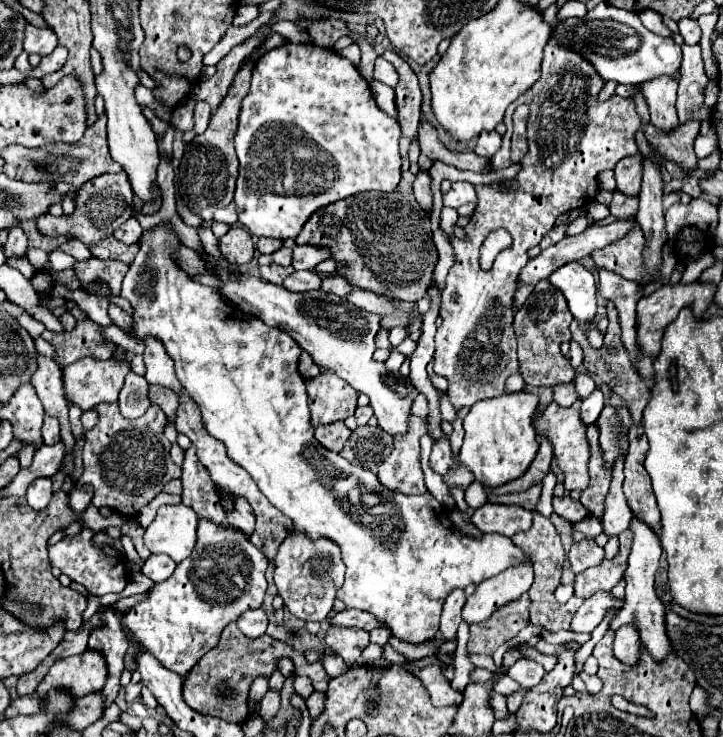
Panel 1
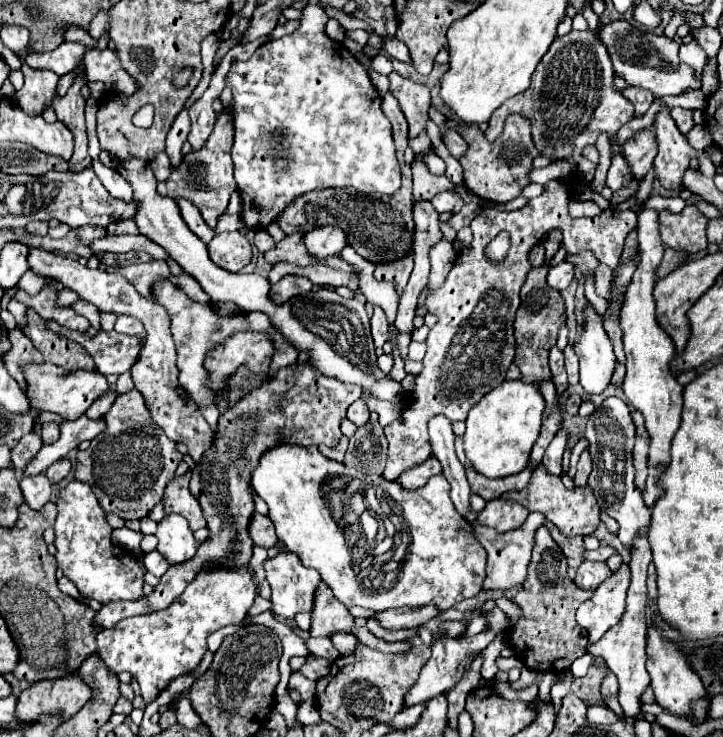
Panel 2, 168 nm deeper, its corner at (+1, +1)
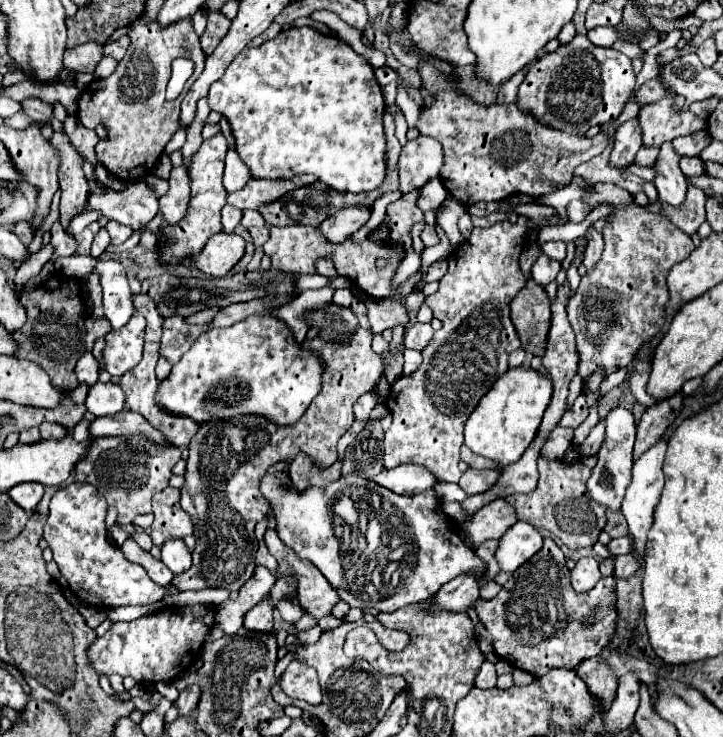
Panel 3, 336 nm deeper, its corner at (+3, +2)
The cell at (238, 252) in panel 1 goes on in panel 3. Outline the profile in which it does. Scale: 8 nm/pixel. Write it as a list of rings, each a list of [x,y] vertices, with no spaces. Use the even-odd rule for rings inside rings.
[[[217,233],[203,247],[201,255],[195,259],[195,267],[205,275],[225,277],[233,265],[243,257],[245,241],[239,235]]]

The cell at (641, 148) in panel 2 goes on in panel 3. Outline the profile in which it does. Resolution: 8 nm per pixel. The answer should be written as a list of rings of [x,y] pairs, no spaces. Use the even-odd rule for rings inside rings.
[[[667,89],[667,97],[647,103],[639,111],[639,123],[643,129],[643,145],[661,147],[665,141],[673,141],[679,135],[691,135],[703,131],[707,123],[689,109],[677,109],[673,91]]]

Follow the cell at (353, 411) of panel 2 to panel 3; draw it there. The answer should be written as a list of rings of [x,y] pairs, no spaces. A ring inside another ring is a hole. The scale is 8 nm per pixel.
[[[371,391],[371,393],[365,393],[361,395],[355,405],[353,405],[353,411],[355,411],[355,419],[361,419],[361,421],[369,421],[369,415],[373,411],[373,407],[377,405],[377,395]]]

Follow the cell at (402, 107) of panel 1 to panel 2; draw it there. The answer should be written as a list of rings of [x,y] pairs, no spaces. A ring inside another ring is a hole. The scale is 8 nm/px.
[[[387,92],[383,96],[383,112],[391,120],[393,126],[393,140],[397,146],[397,156],[403,174],[403,186],[393,196],[379,196],[379,194],[363,194],[355,188],[329,188],[319,192],[309,192],[307,196],[299,196],[291,208],[279,218],[279,226],[285,234],[295,234],[303,230],[315,230],[321,226],[341,226],[347,232],[349,244],[369,262],[381,264],[387,260],[399,260],[411,252],[415,222],[413,222],[413,180],[411,180],[411,166],[405,164],[403,152],[407,148],[409,138],[409,124],[399,106],[399,100]]]

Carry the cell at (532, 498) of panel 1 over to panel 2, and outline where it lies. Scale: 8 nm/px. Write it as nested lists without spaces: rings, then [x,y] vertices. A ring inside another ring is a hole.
[[[541,464],[535,468],[535,472],[531,476],[531,484],[527,488],[523,488],[523,492],[507,494],[501,498],[511,498],[511,500],[523,504],[529,512],[543,512],[545,518],[551,520],[565,536],[589,536],[599,526],[601,508],[595,500],[595,494],[591,492],[591,488],[585,486],[585,488],[567,490],[563,486],[561,478],[547,474],[547,470]]]

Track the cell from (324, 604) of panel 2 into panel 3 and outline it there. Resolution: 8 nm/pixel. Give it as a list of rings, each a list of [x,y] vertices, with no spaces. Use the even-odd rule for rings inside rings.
[[[267,529],[265,543],[271,555],[277,559],[275,577],[295,577],[299,603],[309,615],[321,619],[331,613],[333,605],[339,601],[337,591],[329,587],[323,573],[307,559],[299,559],[291,547],[287,547],[273,529]]]

